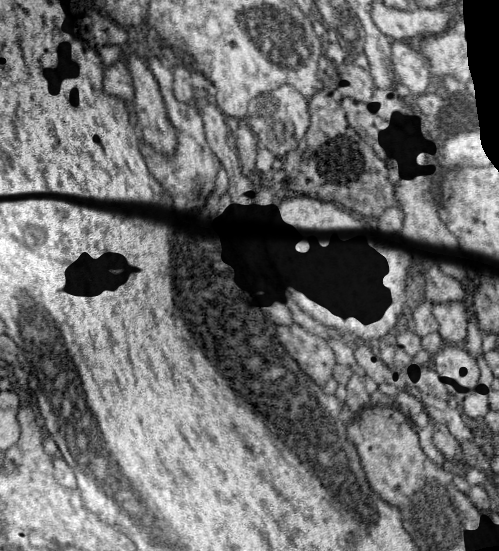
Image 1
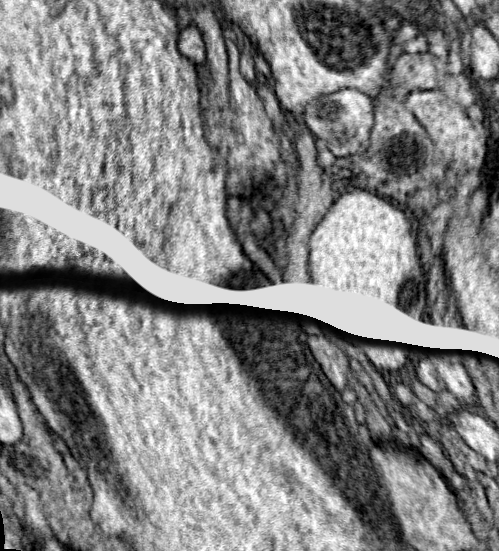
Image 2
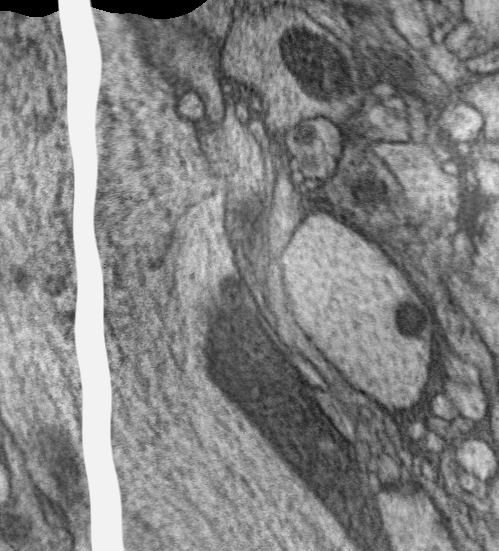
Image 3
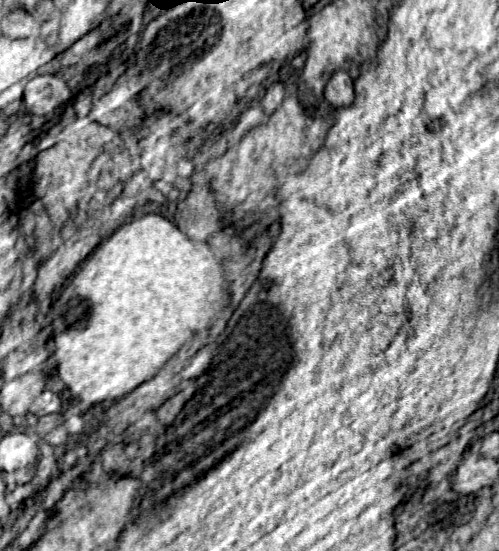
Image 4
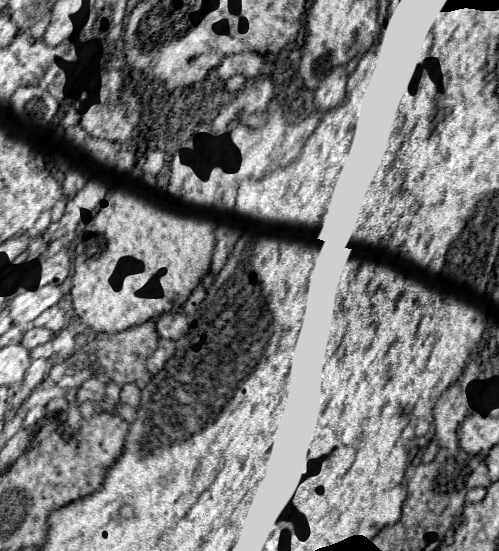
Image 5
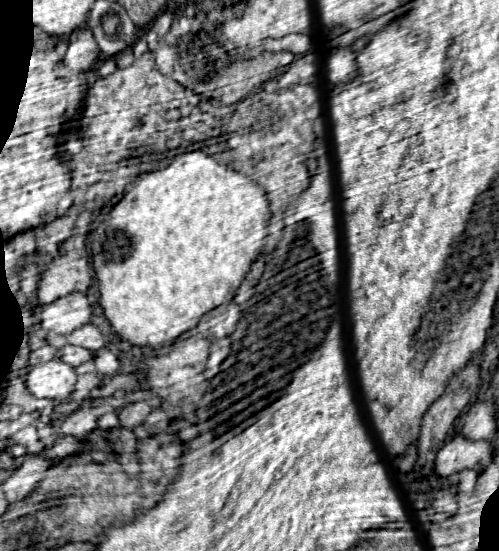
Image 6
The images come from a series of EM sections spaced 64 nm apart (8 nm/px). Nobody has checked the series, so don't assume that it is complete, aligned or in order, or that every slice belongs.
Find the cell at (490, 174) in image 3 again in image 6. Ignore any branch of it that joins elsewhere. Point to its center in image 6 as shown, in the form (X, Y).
(83, 48)

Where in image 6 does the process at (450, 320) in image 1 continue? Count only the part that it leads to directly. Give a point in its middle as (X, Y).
(66, 314)

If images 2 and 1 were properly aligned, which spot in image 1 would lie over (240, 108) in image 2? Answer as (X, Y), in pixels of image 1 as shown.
(181, 132)

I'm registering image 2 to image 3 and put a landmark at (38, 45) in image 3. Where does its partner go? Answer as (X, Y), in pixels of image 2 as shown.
(77, 2)

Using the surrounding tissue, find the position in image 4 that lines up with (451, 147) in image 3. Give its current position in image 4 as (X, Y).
(50, 120)

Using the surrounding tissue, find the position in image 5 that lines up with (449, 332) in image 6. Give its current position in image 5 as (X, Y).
(448, 325)

